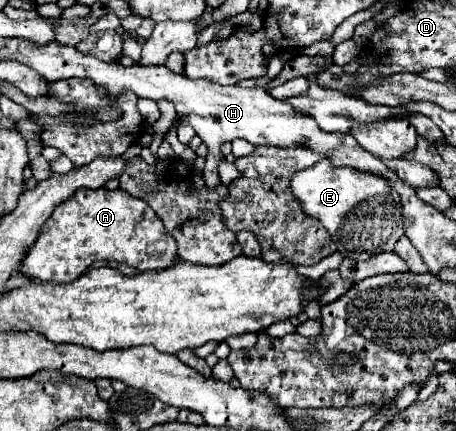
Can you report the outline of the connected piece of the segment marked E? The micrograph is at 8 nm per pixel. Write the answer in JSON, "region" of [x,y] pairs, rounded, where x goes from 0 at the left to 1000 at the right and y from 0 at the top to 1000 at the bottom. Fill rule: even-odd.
{"region":[[[702,371],[697,381],[640,408],[636,436],[645,459],[658,469],[662,492],[702,510],[737,561],[741,585],[759,599],[807,603],[825,589],[860,585],[873,552],[886,548],[877,455],[842,413],[719,381],[719,371]]]}

